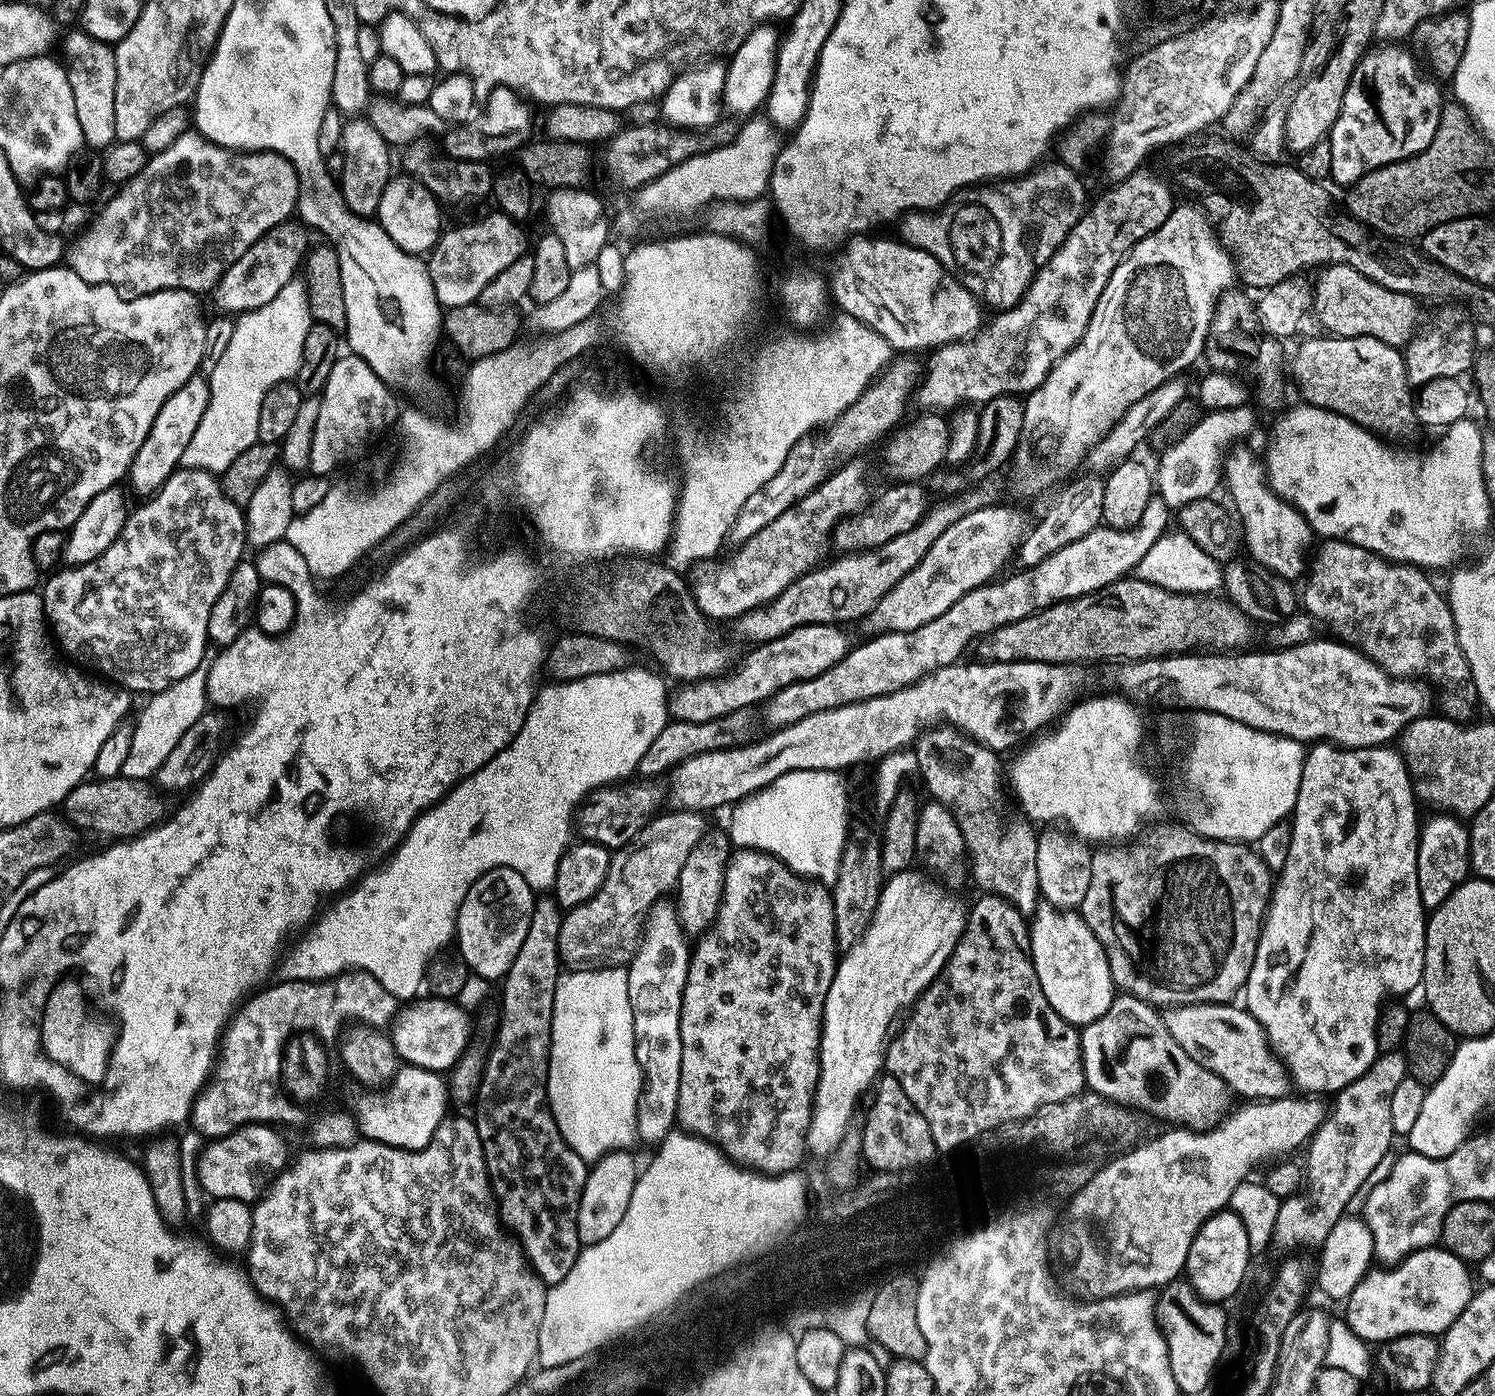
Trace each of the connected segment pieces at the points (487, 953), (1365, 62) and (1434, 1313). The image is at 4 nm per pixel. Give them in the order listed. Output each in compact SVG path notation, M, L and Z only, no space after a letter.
M495 868L480 876L468 887L466 898L456 914L455 943L460 943L459 959L475 975L491 982L503 981L510 966L526 942L532 911L537 897L532 896L533 885L513 868Z
M1400 42L1373 43L1358 62L1358 66L1354 66L1350 86L1346 86L1346 94L1342 98L1342 110L1326 140L1328 168L1332 171L1333 178L1344 184L1343 186L1355 184L1358 178L1382 166L1416 156L1430 146L1438 130L1442 111L1440 88L1435 84L1437 81L1422 67L1417 53L1412 53L1410 49L1403 48L1404 46Z
M1443 1246L1419 1248L1395 1266L1382 1268L1381 1272L1369 1270L1346 1299L1348 1325L1367 1342L1406 1334L1439 1337L1466 1310L1474 1295L1469 1267Z

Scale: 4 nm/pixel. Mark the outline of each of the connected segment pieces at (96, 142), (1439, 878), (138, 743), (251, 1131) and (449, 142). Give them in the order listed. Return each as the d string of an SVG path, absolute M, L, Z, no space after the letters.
M77 28L64 40L62 60L67 70L67 81L74 92L74 106L85 141L99 150L110 146L116 137L114 126L114 93L117 89L117 60L115 49Z
M1436 814L1423 821L1416 842L1418 854L1418 890L1425 909L1443 904L1446 897L1470 876L1470 832L1463 819L1452 814Z
M201 666L166 690L147 697L148 705L141 710L140 717L132 728L132 745L122 767L127 779L147 781L155 777L171 750L178 745L178 740L206 712L210 704L207 696L207 672L207 667Z
M247 1124L226 1136L217 1137L200 1154L196 1172L201 1186L215 1199L236 1199L253 1203L260 1194L257 1171L279 1173L290 1160L279 1129L268 1124Z
M495 85L487 92L489 92L488 98L486 102L483 101L475 119L459 125L456 129L449 129L442 138L443 153L448 156L451 152L456 152L455 161L484 162L480 160L500 156L508 150L515 151L525 141L524 136L530 130L530 112L527 108L529 105L524 103L512 88L504 85Z

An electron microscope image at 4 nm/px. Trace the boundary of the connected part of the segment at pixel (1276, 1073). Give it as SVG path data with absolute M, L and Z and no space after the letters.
M1232 1002L1226 1004L1177 1004L1175 1007L1169 1007L1163 1013L1163 1017L1171 1037L1182 1046L1182 1049L1186 1050L1186 1054L1194 1062L1216 1074L1228 1088L1232 1087L1238 1095L1248 1096L1244 1098L1252 1102L1275 1102L1285 1099L1289 1095L1288 1084L1290 1088L1288 1065L1284 1063L1283 1059L1274 1055L1274 1049L1268 1043L1264 1027L1243 1007L1235 1008L1236 1006Z

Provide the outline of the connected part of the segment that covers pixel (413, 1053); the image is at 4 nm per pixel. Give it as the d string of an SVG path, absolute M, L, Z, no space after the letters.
M417 999L397 1011L396 1019L390 1025L390 1037L396 1055L405 1065L444 1074L469 1051L468 1035L472 1032L472 1024L468 1021L470 1016L451 999L424 999Z

